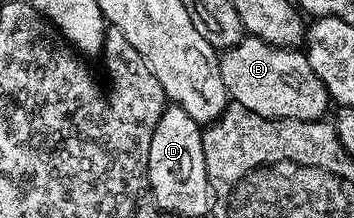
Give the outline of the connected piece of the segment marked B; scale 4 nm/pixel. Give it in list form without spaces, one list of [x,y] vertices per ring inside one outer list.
[[[248,35],[239,45],[224,51],[219,62],[223,84],[230,99],[259,116],[316,122],[322,121],[331,107],[326,85],[311,68],[306,53],[300,49],[269,45]]]

